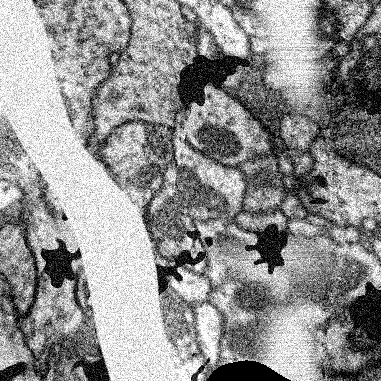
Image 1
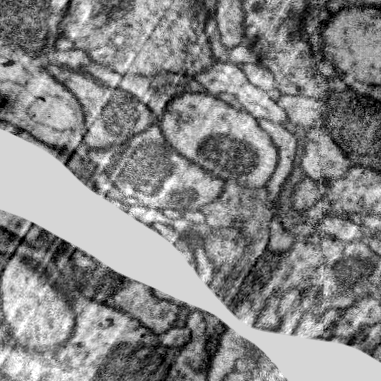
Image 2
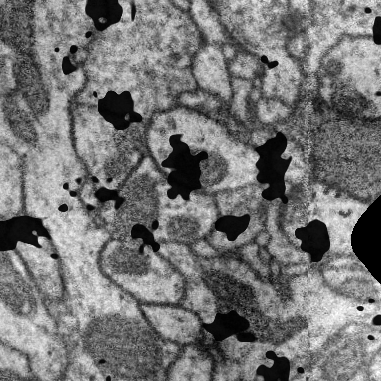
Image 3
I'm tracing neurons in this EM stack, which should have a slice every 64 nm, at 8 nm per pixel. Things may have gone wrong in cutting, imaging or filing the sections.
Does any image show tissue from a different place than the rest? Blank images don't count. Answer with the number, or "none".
none

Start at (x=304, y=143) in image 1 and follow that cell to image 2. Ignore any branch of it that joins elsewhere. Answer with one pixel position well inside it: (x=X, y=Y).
(x=323, y=160)

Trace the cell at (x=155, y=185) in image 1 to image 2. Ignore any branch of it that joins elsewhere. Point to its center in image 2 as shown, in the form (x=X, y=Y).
(x=109, y=116)

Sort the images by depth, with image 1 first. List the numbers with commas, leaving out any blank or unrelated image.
1, 3, 2

